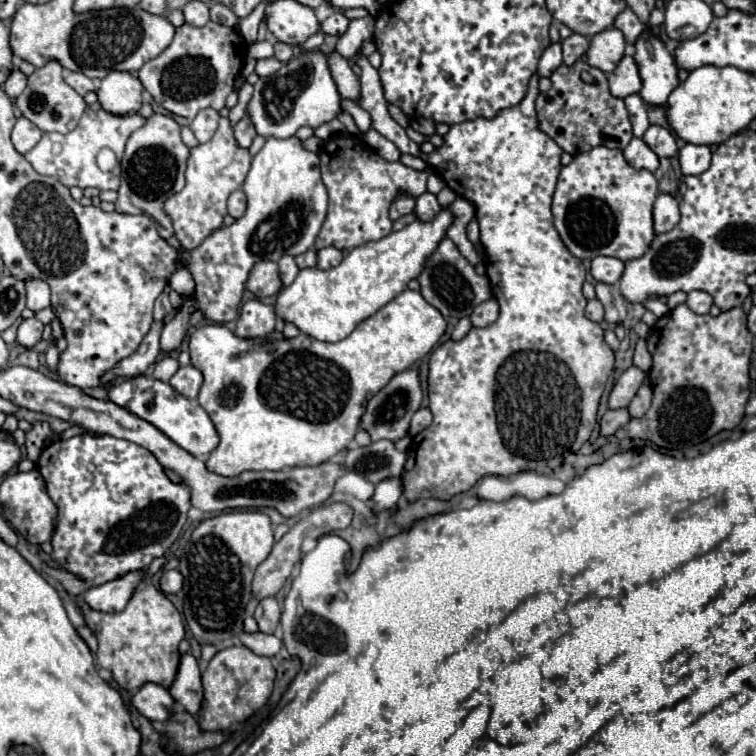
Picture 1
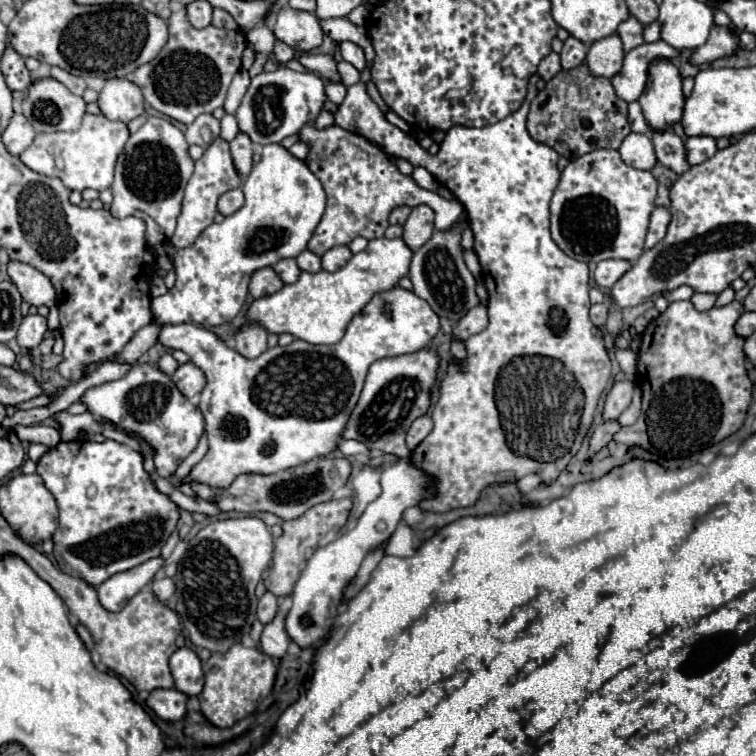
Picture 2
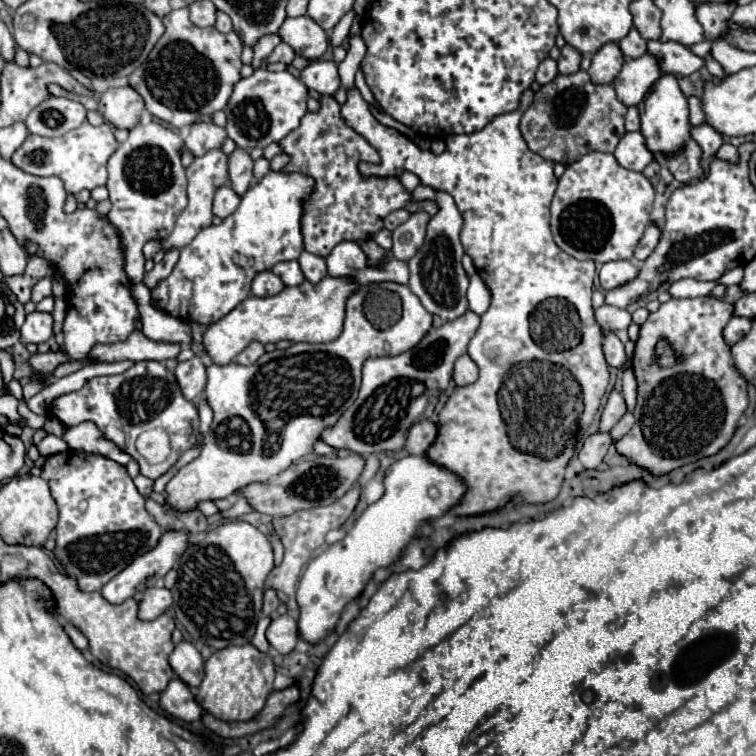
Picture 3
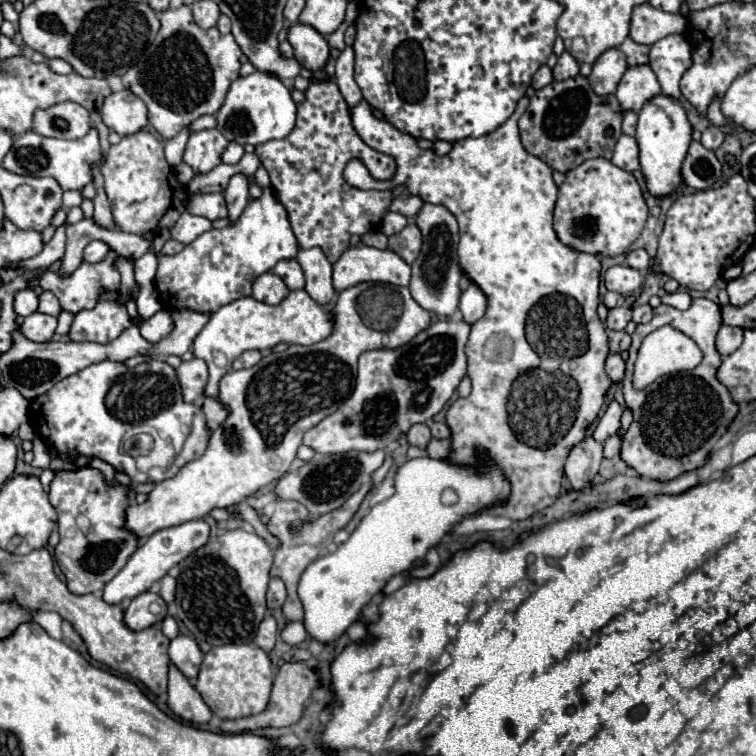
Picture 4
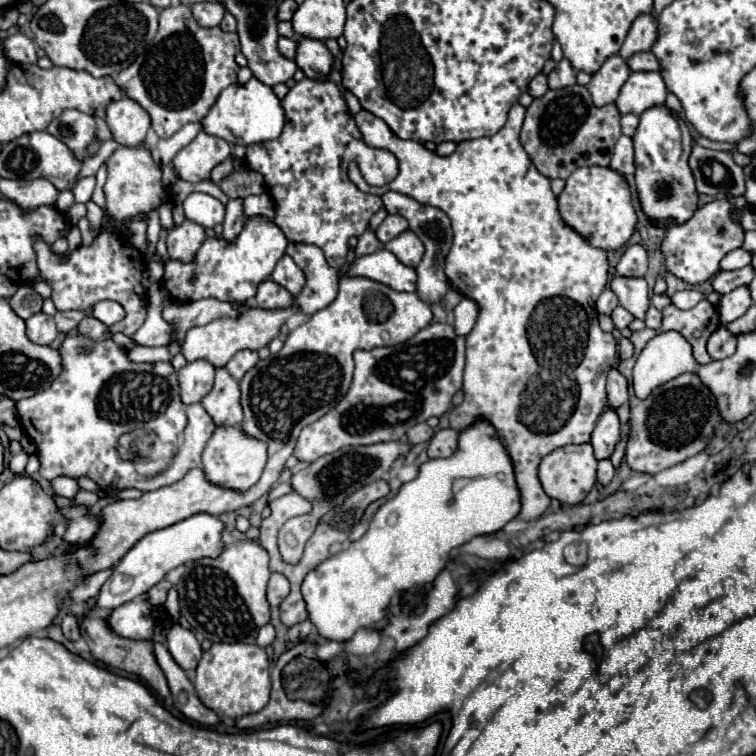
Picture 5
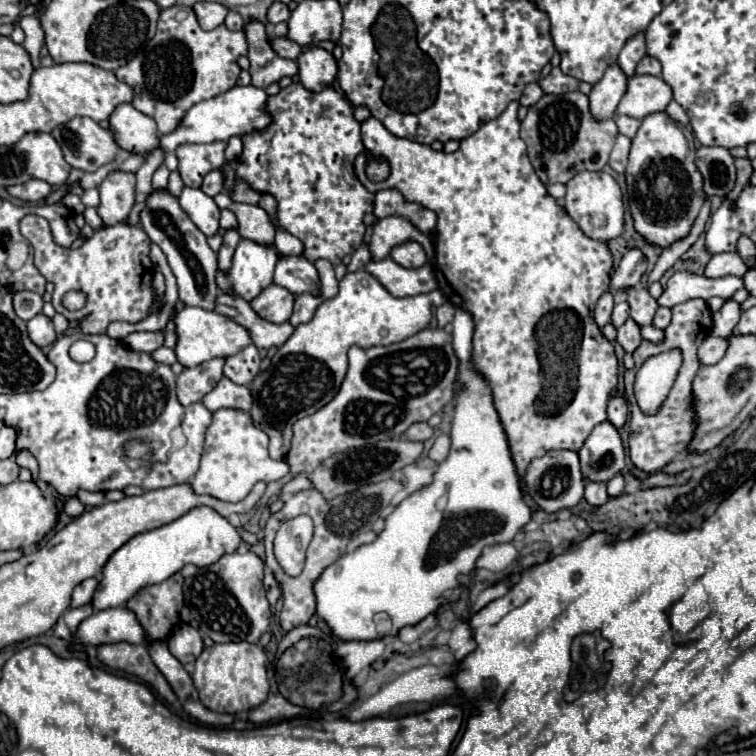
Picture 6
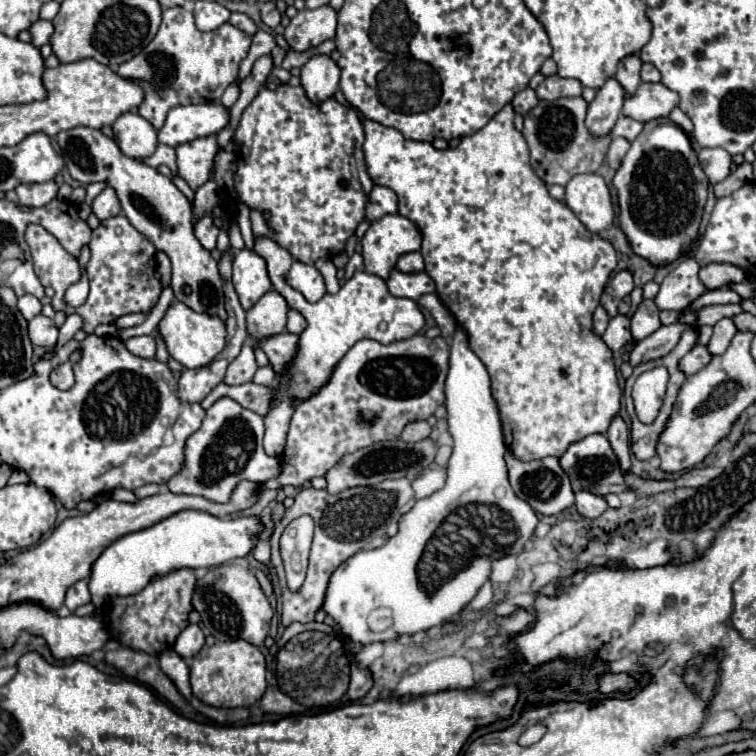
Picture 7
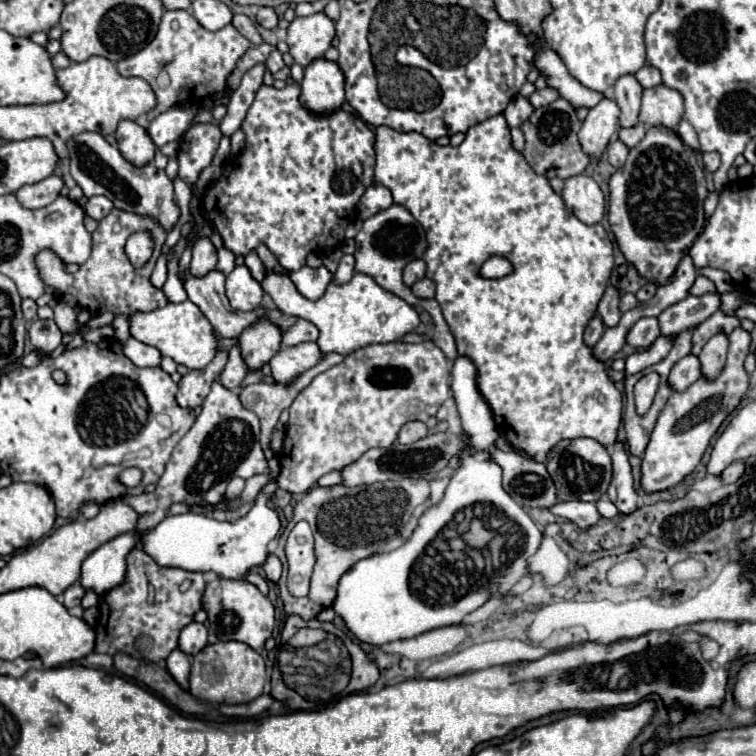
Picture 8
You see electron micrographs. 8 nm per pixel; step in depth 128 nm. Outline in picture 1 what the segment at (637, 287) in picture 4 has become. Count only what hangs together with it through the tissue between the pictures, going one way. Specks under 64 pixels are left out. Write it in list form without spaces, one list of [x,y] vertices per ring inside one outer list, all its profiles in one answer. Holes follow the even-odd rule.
[[[596,256],[592,260],[590,274],[594,276],[596,282],[606,282],[606,284],[616,284],[624,272],[624,262],[618,258],[610,256]]]

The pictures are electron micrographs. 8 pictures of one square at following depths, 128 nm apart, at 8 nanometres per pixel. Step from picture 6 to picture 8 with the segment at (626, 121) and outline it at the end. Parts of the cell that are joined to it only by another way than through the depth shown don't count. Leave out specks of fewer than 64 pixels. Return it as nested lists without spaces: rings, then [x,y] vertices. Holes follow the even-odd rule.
[[[636,124],[636,126],[632,126],[632,128],[620,128],[620,130],[618,130],[620,140],[622,140],[628,148],[634,148],[644,134],[646,134],[646,126],[644,126],[644,124]]]

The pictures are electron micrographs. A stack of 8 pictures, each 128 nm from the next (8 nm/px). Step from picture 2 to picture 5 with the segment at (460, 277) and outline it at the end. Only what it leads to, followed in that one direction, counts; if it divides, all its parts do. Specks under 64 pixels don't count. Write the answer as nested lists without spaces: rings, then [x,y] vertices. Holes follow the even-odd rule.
[[[386,192],[382,196],[384,200],[384,208],[390,212],[390,214],[400,214],[404,216],[408,222],[410,222],[410,230],[424,242],[424,258],[420,260],[420,264],[416,266],[416,274],[418,274],[418,282],[416,282],[416,294],[420,300],[428,302],[428,304],[442,304],[446,292],[450,290],[450,284],[448,284],[448,278],[444,274],[444,260],[450,252],[450,246],[452,246],[452,228],[450,228],[450,220],[448,216],[434,208],[434,206],[428,206],[428,204],[418,204],[416,200],[412,200],[410,196],[404,196],[400,192]]]

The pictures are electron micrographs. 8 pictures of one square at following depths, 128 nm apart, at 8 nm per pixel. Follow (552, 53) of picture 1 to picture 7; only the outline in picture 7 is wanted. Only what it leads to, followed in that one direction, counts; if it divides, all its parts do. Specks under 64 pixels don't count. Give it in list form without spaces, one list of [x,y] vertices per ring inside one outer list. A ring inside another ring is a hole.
[[[526,88],[526,90],[518,92],[518,94],[514,96],[514,100],[512,100],[514,110],[516,110],[518,114],[522,114],[522,116],[526,116],[536,104],[538,104],[538,96],[536,96],[536,92],[534,92],[532,88]]]

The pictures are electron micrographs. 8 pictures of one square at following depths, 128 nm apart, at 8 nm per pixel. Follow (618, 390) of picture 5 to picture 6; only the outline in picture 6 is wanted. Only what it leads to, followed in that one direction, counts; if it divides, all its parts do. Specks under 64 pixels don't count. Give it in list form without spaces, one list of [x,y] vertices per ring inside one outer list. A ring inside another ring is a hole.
[[[616,392],[608,400],[608,420],[616,428],[620,428],[626,422],[626,418],[628,418],[628,402],[626,402],[622,392]]]

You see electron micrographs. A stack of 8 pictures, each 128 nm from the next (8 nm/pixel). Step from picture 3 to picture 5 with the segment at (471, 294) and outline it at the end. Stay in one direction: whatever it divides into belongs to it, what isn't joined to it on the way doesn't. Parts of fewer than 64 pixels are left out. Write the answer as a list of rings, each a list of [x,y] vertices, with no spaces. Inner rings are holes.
[[[462,298],[460,300],[460,304],[454,308],[454,318],[456,318],[456,322],[454,322],[454,328],[456,328],[456,332],[460,334],[460,336],[466,336],[470,330],[472,330],[472,326],[476,324],[476,318],[478,318],[478,304],[472,300],[472,298]]]

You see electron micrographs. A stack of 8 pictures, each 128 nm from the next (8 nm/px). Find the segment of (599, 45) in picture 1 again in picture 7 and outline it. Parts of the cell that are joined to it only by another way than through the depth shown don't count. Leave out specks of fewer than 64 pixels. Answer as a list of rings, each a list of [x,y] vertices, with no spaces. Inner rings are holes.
[[[608,78],[606,84],[596,92],[596,98],[588,104],[586,126],[594,136],[604,136],[612,130],[618,116],[622,114],[624,88],[616,78]]]

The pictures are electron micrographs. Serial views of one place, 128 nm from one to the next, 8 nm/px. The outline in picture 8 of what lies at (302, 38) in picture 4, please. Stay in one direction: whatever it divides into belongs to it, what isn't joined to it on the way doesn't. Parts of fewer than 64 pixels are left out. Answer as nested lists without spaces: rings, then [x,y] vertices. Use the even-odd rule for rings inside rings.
[[[316,58],[304,68],[302,104],[316,114],[330,114],[346,102],[344,98],[344,74],[336,62]]]

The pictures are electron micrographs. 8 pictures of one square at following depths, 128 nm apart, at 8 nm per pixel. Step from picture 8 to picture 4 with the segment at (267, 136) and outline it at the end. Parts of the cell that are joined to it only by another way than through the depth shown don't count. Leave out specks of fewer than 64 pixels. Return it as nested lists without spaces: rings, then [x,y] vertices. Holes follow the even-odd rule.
[[[310,80],[306,102],[298,104],[298,120],[294,130],[282,140],[270,140],[256,146],[262,166],[268,170],[272,188],[278,192],[288,210],[292,230],[300,248],[322,248],[330,262],[336,262],[348,248],[352,236],[362,236],[376,228],[392,204],[390,190],[358,190],[352,188],[342,172],[344,166],[360,158],[377,180],[389,179],[396,172],[396,162],[366,146],[356,134],[350,108],[342,98],[336,82]]]

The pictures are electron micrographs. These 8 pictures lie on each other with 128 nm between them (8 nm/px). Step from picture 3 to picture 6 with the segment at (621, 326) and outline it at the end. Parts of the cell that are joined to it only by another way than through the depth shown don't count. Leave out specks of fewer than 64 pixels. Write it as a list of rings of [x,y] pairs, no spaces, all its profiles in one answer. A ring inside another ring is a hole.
[[[618,302],[618,304],[614,306],[612,324],[614,324],[616,328],[620,328],[620,326],[626,322],[626,318],[628,318],[628,304],[626,304],[626,302]]]

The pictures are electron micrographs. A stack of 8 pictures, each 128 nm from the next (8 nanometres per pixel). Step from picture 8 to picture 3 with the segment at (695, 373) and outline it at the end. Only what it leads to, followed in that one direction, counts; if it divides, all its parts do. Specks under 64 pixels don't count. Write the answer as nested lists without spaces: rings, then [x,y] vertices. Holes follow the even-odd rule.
[[[734,316],[728,322],[728,326],[724,328],[724,338],[728,344],[736,344],[750,332],[750,328],[752,328],[752,320],[742,318],[742,316]]]

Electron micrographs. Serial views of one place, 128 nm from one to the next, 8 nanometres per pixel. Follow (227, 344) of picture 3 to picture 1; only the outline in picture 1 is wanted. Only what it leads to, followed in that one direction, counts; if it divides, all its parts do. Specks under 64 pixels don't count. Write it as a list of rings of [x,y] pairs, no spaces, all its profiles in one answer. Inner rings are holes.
[[[444,208],[432,220],[414,220],[398,232],[390,232],[376,242],[368,242],[350,250],[350,254],[344,256],[344,260],[336,268],[300,270],[294,284],[280,290],[276,300],[276,314],[286,322],[296,324],[300,332],[316,340],[344,340],[348,334],[352,334],[356,324],[376,314],[384,304],[406,290],[410,280],[420,276],[428,256],[438,248],[440,240],[446,238],[446,232],[452,226],[454,218],[456,216],[452,216],[452,212]]]

